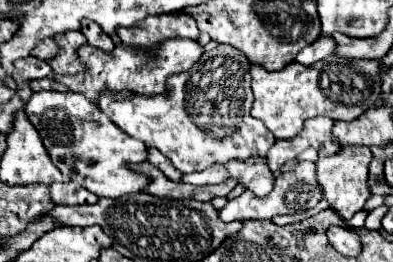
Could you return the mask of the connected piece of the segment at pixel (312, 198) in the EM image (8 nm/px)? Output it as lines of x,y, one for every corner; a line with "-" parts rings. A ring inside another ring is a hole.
297,162
293,170
289,172
283,172
277,180
275,180
275,188
259,198
255,196
253,192
245,190
239,198
235,200
229,200
225,208
221,208
221,220
225,222
233,222
233,220
269,220
277,214
297,214
297,212
305,212
309,208
315,208
319,204
319,200
323,198
321,196
321,186
317,184
317,172
315,172
315,164
313,162

